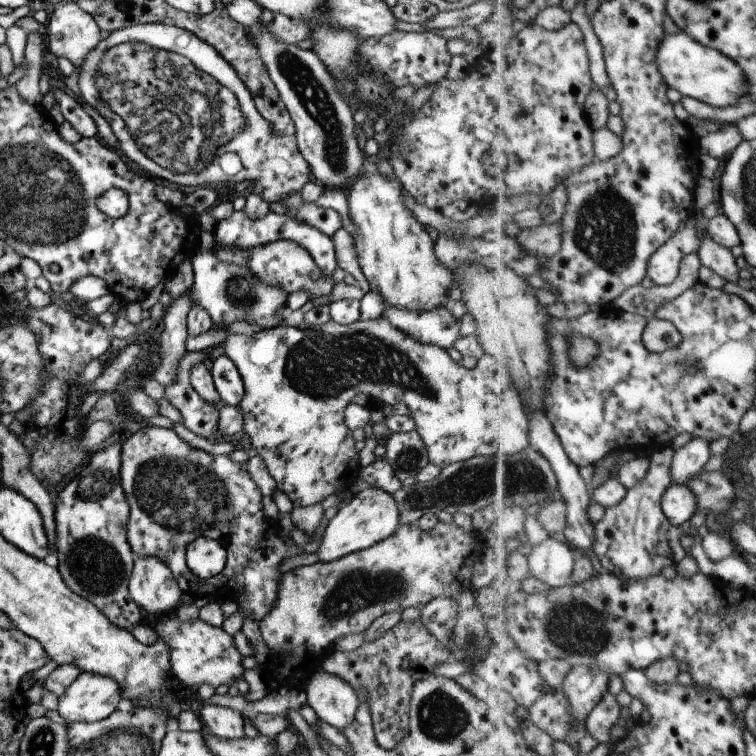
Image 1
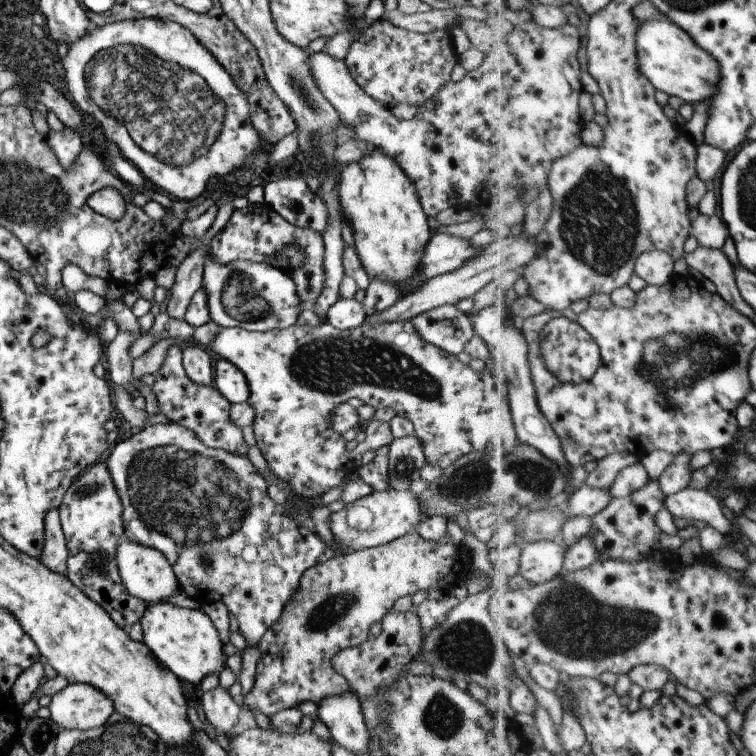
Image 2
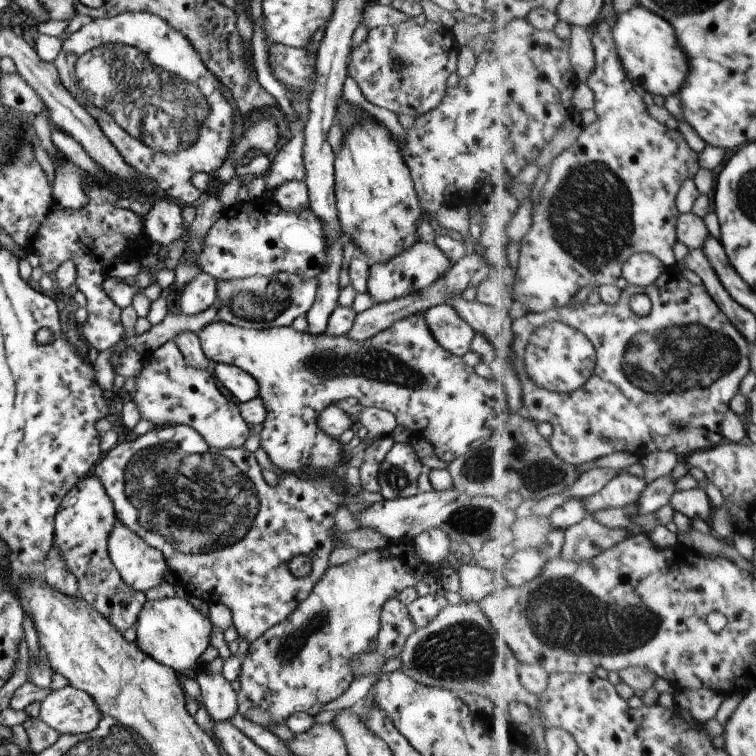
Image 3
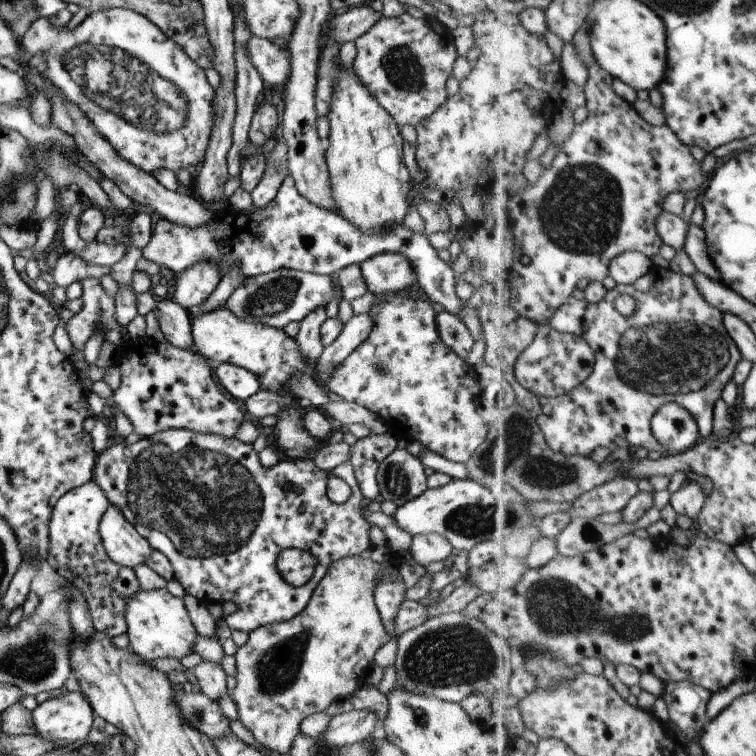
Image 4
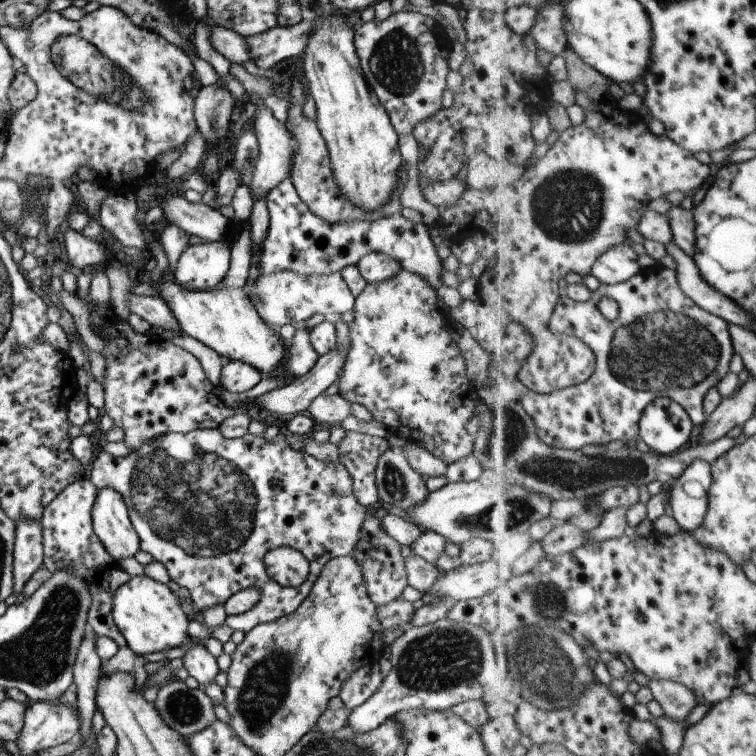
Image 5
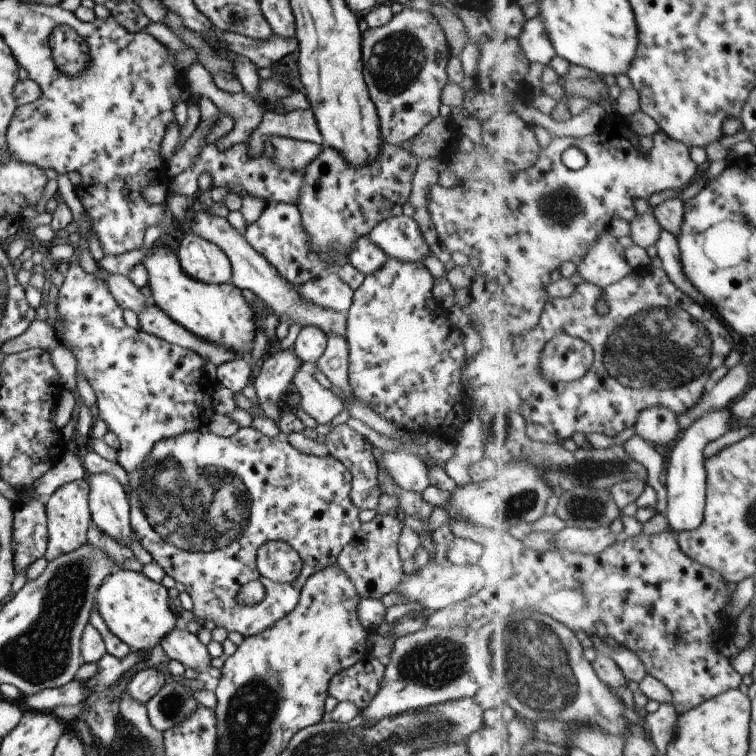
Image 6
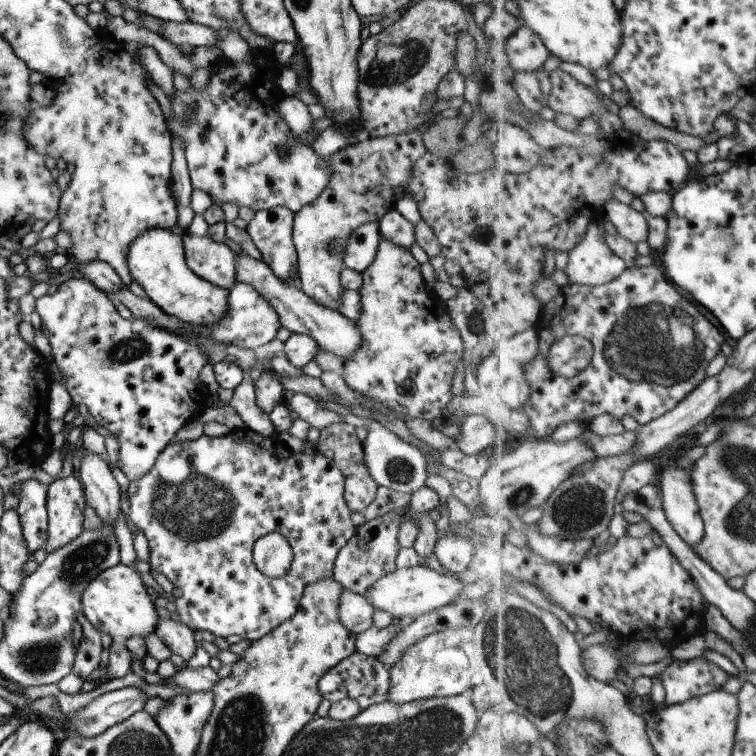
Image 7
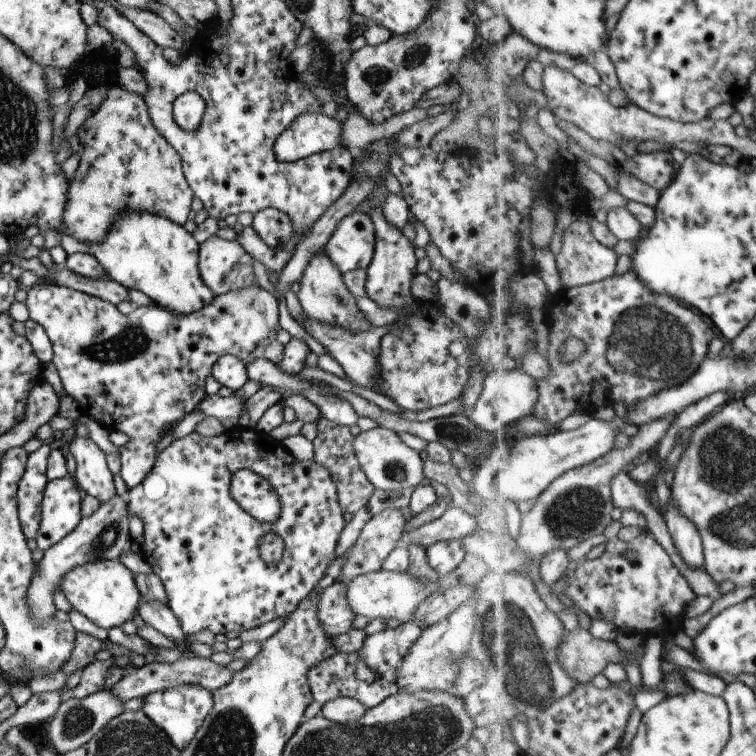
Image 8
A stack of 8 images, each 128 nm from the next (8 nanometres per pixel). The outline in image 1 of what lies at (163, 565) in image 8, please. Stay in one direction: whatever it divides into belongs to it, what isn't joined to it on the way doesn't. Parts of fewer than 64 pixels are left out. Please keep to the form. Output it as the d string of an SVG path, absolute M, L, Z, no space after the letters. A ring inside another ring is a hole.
M143 423L138 432L122 443L120 480L126 500L130 504L126 532L133 554L142 558L152 556L162 560L170 568L180 590L190 594L193 600L206 598L218 602L224 598L233 598L240 610L246 612L244 619L250 618L254 622L260 622L276 604L276 592L283 574L280 568L284 560L290 556L300 556L301 552L296 543L288 544L280 536L279 520L266 517L262 511L263 494L246 471L228 455L214 456L202 449L195 449L176 435L174 429ZM198 537L217 540L227 552L224 570L208 580L202 580L192 574L186 564L187 546Z

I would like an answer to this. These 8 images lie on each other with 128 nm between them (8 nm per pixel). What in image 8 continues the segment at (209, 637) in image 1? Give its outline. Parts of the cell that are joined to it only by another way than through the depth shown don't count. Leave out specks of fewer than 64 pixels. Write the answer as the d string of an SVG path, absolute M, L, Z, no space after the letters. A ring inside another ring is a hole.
M98 560L72 568L62 580L62 591L70 604L100 628L121 627L126 620L133 620L138 614L140 591L134 574L124 564L116 560Z

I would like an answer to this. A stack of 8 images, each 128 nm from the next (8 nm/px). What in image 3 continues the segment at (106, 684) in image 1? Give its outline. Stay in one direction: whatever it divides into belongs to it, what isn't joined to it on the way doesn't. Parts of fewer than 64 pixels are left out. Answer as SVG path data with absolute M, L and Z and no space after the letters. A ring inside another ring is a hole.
M72 685L51 691L41 702L39 718L60 735L87 734L99 727L102 714L90 694Z

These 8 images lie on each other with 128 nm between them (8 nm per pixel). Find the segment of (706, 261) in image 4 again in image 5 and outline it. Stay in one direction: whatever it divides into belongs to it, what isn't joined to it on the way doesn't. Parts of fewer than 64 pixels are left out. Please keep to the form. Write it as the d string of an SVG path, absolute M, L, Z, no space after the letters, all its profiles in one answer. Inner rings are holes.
M680 204L678 207L674 207L668 215L672 216L672 228L674 228L676 243L686 254L695 257L696 244L698 244L695 211L688 210Z

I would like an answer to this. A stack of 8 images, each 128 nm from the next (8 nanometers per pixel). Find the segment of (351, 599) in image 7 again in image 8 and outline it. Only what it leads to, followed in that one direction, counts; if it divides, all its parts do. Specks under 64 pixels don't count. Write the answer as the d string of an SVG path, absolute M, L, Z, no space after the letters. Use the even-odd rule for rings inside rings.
M335 581L324 589L316 604L316 614L326 634L332 636L346 634L354 629L356 614L348 606L346 588L348 588L346 583Z

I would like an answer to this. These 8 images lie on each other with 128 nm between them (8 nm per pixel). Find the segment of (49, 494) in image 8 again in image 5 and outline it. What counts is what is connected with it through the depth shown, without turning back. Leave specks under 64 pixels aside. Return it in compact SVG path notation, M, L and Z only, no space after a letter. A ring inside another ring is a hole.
M82 478L66 486L46 508L41 525L44 547L44 566L52 574L58 570L68 570L74 576L82 578L88 584L92 602L88 612L87 624L98 636L112 638L120 648L126 648L126 639L122 636L114 618L112 618L112 598L114 592L130 582L130 576L118 562L110 556L102 541L96 536L92 522L92 508L96 502L98 489L90 479Z

